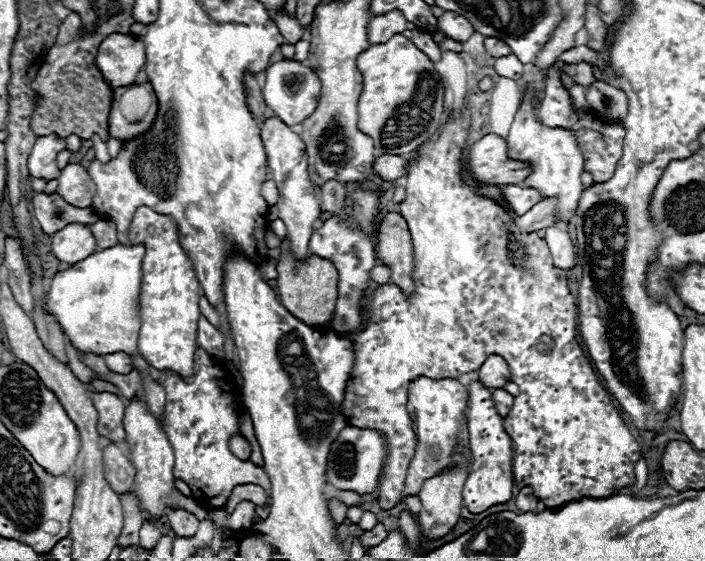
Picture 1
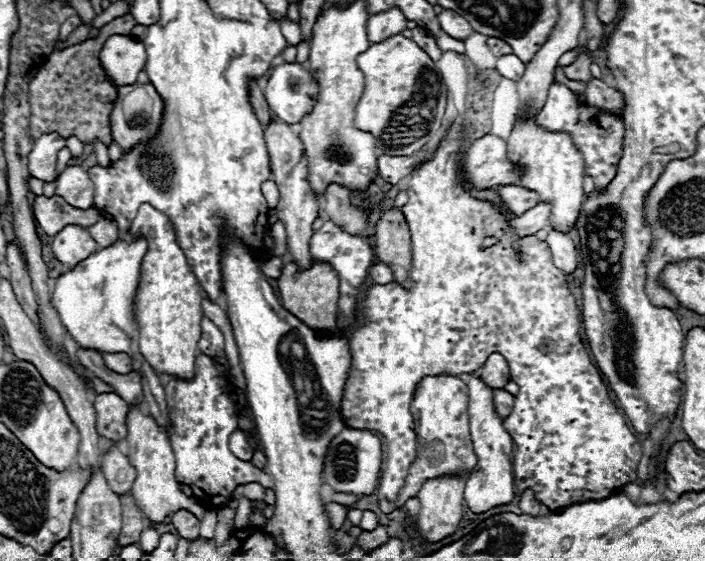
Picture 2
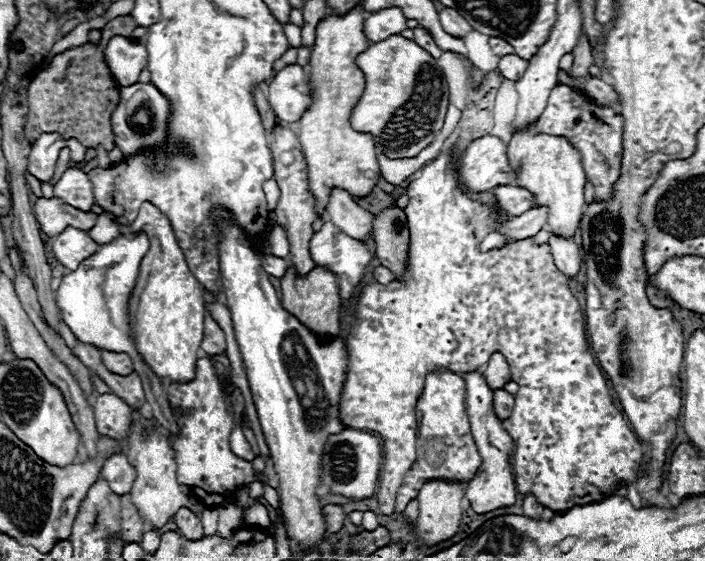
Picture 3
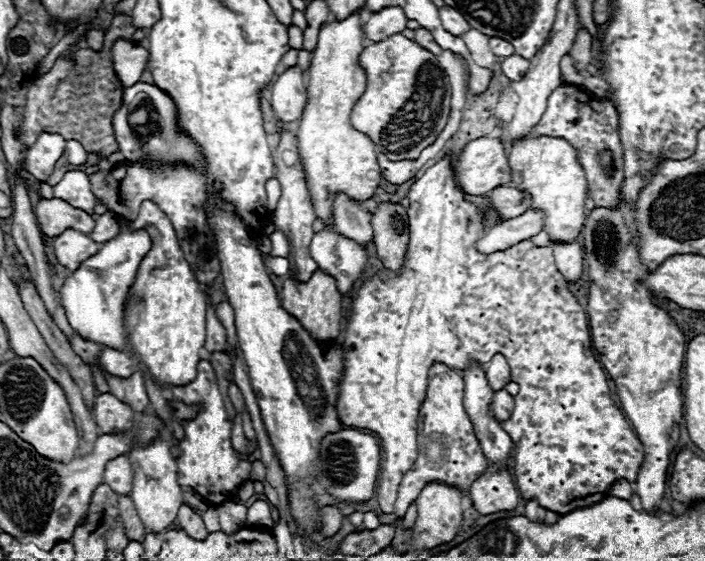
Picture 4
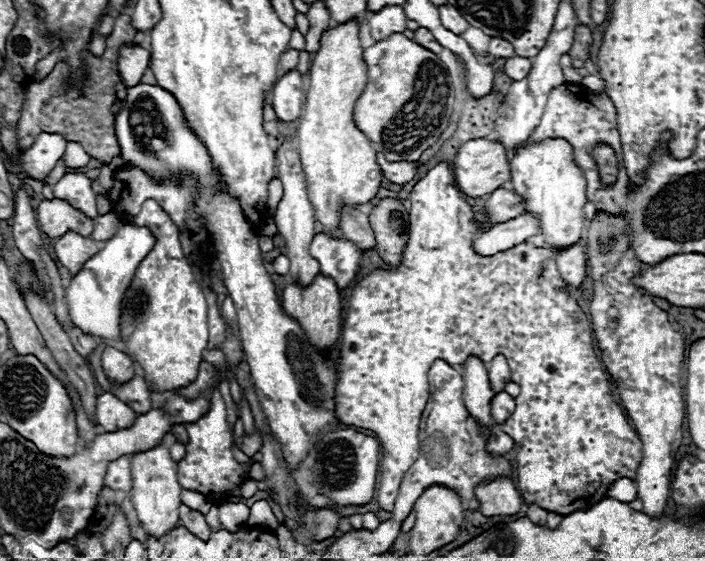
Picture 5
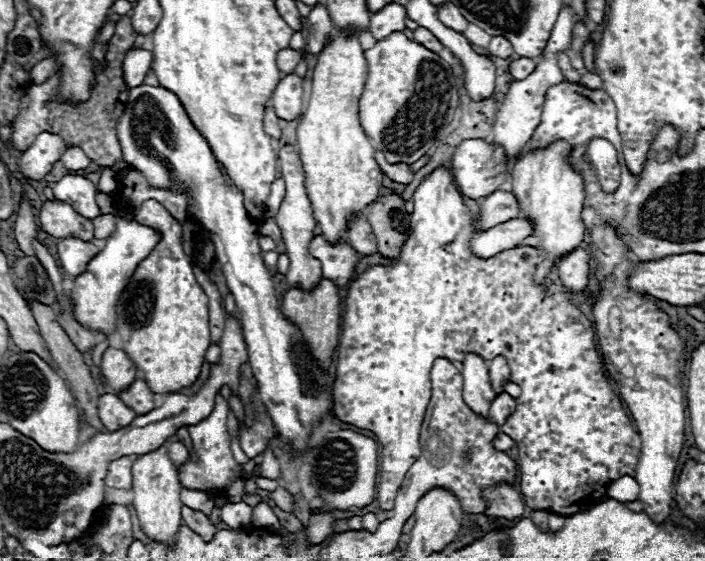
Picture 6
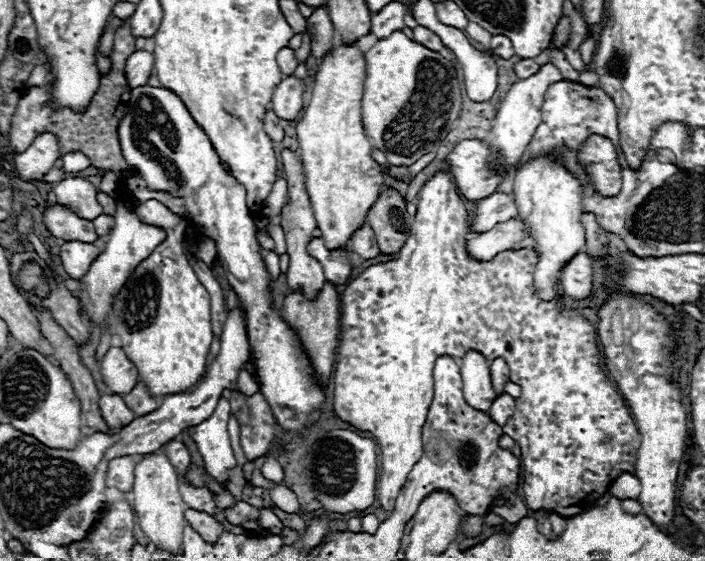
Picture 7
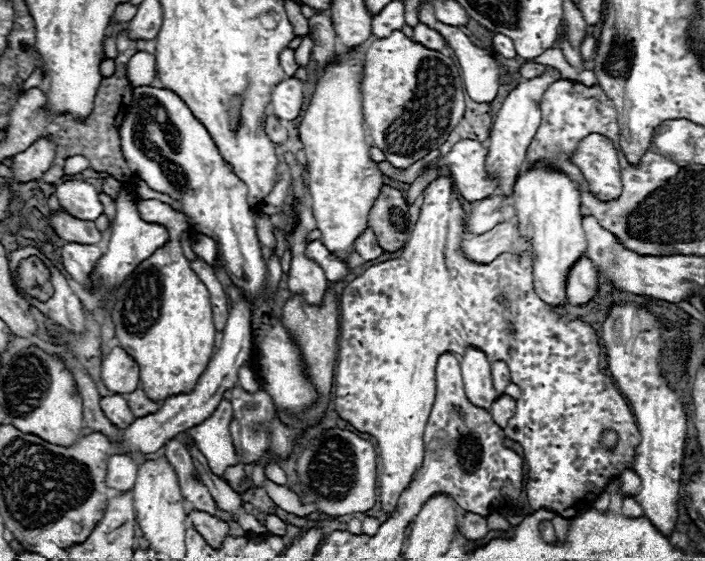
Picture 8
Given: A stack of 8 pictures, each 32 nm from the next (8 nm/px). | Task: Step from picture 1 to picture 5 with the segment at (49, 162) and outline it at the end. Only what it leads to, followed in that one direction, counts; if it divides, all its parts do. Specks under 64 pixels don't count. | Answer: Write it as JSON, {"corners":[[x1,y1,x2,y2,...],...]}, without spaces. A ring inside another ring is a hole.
{"corners":[[42,132,36,138,36,142,22,154,20,166,34,180,46,180,54,164,62,158,64,150,66,150,66,140,60,134]]}

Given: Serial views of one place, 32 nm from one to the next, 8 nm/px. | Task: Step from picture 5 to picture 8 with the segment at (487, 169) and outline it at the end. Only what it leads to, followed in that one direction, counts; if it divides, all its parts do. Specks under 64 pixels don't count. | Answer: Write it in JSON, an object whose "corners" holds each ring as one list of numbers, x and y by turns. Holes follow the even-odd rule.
{"corners":[[460,140,452,152,438,160,440,166,450,168,454,174,454,186,468,202,476,202,494,194,498,182,488,176,484,168,486,146,478,140]]}

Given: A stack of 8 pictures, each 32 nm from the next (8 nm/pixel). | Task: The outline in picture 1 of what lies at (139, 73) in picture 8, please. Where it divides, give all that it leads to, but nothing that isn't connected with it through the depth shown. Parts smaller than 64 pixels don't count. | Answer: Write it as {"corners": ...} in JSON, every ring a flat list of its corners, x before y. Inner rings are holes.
{"corners":[[108,34,100,42,94,62,112,88,130,86,146,62,144,42,134,34]]}

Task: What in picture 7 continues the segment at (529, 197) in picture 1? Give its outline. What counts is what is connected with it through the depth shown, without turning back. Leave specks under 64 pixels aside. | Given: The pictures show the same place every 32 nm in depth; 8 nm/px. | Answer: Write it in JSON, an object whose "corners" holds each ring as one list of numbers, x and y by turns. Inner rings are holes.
{"corners":[[494,192,476,204,476,214,472,218,472,230,486,232,494,228,496,224,512,220,516,216,518,216,518,208,516,208,514,196,506,192]]}

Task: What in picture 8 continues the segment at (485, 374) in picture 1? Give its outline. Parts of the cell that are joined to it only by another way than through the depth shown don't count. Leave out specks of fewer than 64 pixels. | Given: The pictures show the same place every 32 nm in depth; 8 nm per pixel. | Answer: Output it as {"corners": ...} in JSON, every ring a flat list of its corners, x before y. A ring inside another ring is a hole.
{"corners":[[502,360,492,362,492,384,494,384,494,390,496,390,498,396,504,394,504,388,510,384,508,366,506,366]]}

